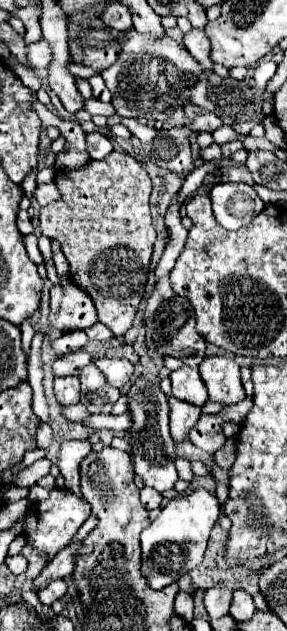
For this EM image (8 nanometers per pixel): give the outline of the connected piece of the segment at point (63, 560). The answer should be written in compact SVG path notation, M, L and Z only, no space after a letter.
M80 543L76 545L68 545L62 551L58 551L58 555L42 569L42 573L32 581L32 591L38 593L42 587L46 587L50 581L54 579L64 579L70 577L74 571L74 557L80 549Z

